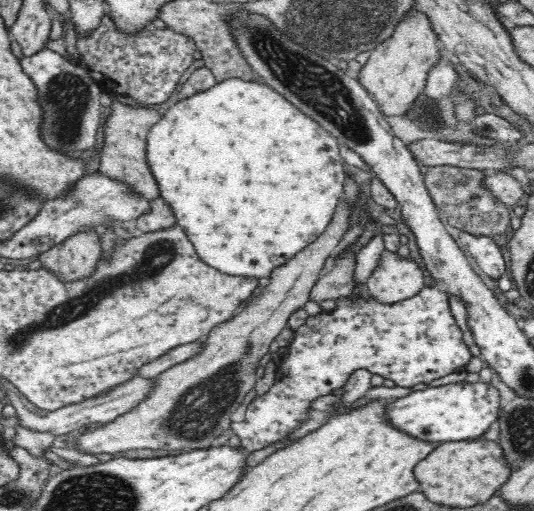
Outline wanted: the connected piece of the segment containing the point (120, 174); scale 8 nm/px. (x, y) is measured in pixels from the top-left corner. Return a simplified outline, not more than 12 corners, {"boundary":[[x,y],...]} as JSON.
{"boundary":[[112,105],[99,152],[102,174],[148,201],[160,187],[147,159],[150,107]]}

